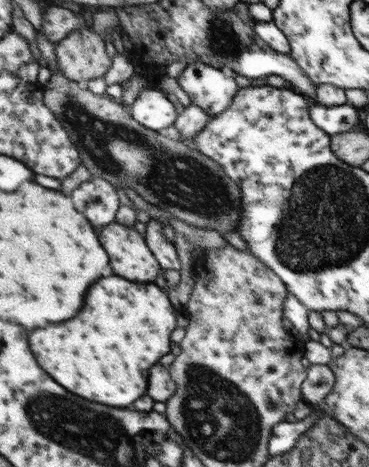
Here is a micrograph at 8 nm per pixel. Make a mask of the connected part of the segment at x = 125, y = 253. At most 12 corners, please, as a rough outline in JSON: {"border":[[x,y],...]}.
{"border":[[131,226],[101,231],[111,269],[127,281],[153,281],[157,259]]}

